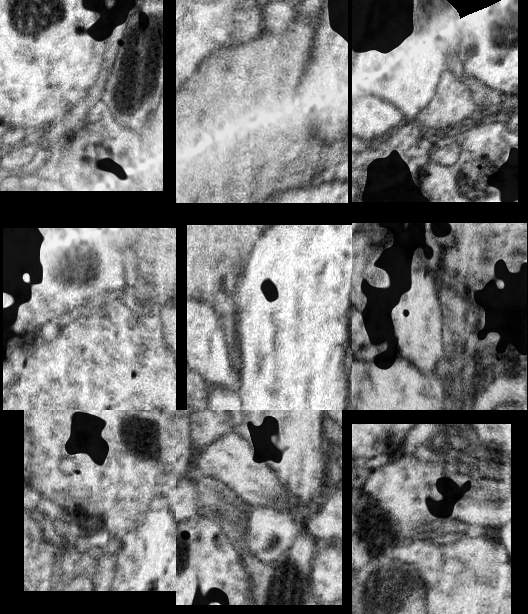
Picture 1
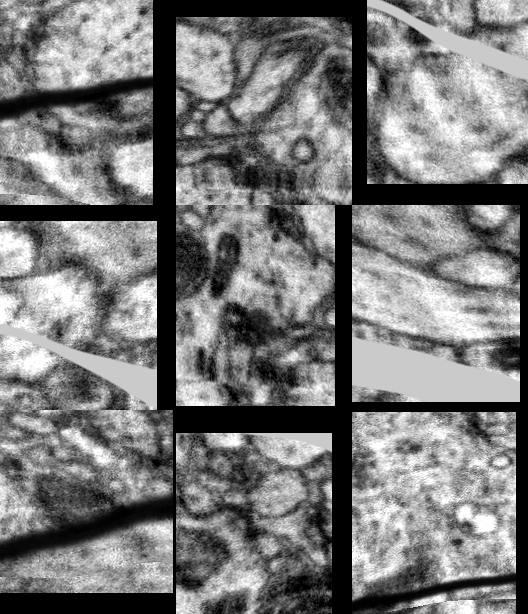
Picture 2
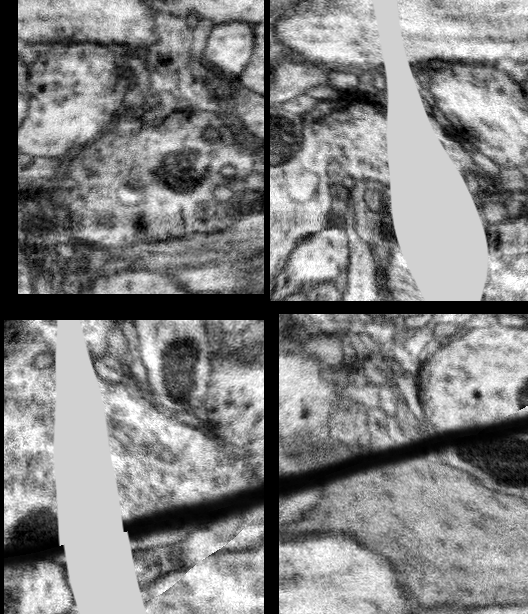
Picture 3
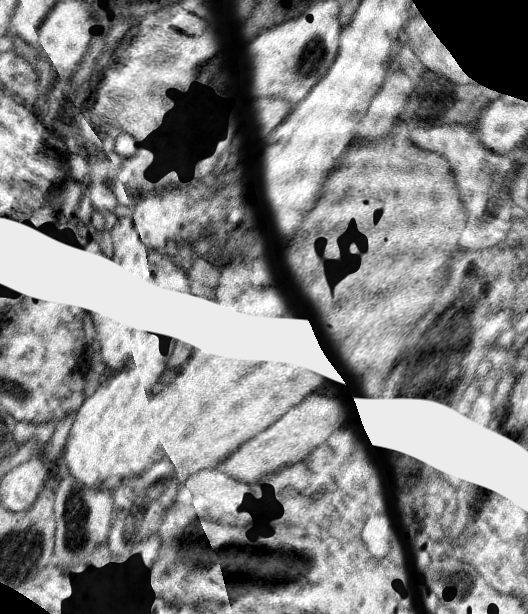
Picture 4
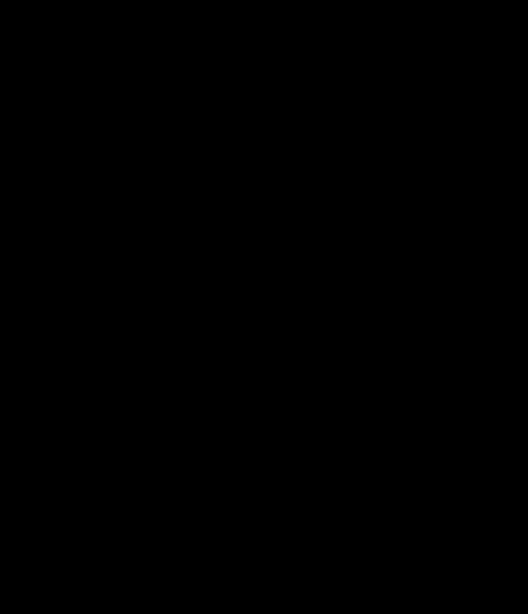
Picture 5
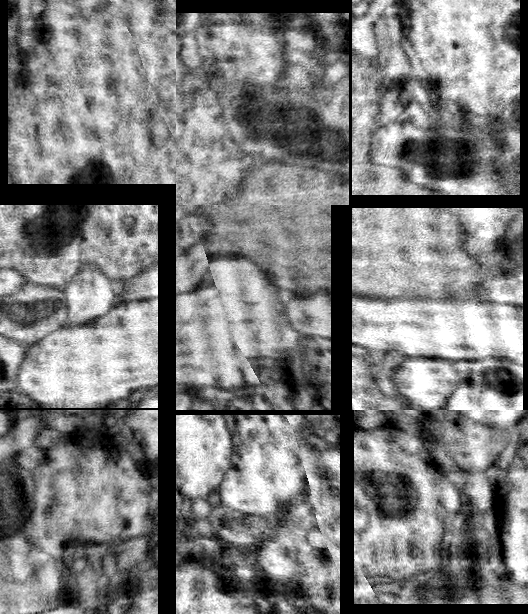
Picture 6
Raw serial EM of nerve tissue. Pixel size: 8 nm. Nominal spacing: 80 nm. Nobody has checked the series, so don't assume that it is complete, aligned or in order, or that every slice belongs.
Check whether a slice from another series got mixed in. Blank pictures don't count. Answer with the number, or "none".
none

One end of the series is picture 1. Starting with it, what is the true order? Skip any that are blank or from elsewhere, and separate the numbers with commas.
1, 3, 6, 4, 2

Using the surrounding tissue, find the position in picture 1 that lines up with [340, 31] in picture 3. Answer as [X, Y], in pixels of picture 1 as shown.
[294, 480]

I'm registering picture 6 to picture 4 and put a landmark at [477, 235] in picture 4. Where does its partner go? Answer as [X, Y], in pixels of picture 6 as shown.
[378, 152]

